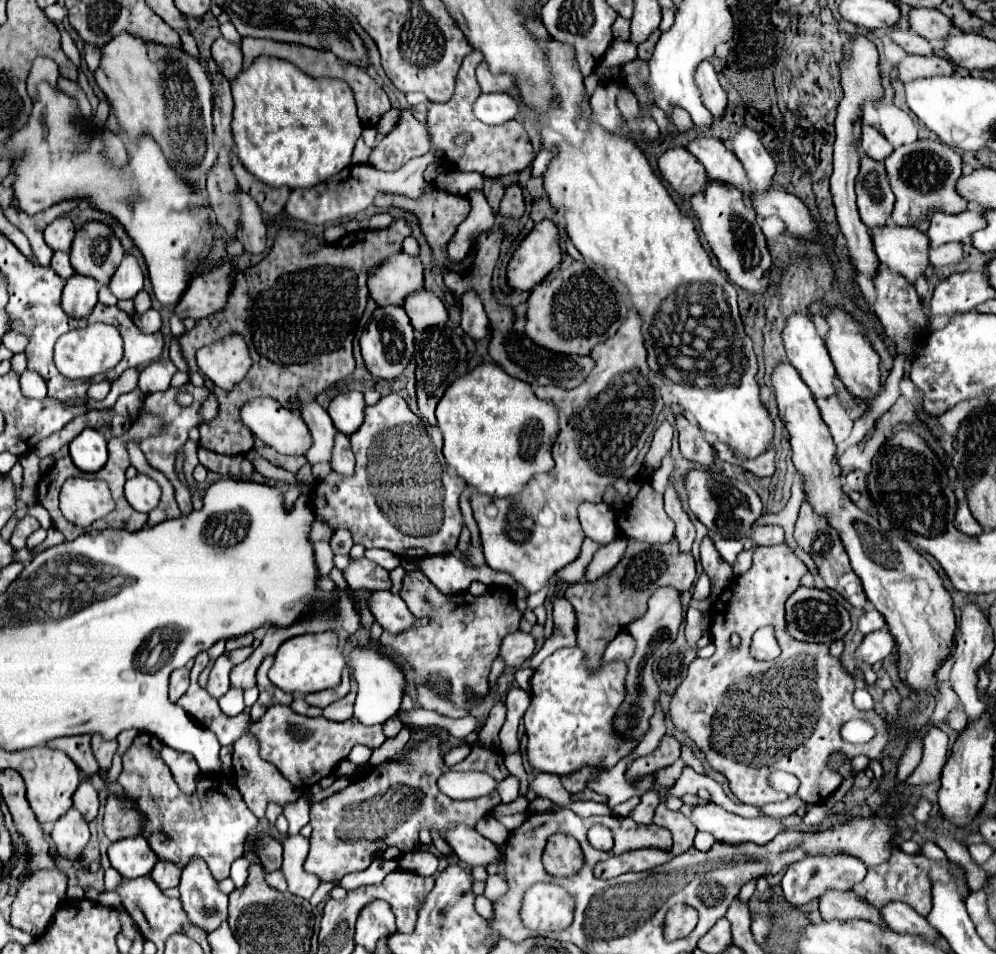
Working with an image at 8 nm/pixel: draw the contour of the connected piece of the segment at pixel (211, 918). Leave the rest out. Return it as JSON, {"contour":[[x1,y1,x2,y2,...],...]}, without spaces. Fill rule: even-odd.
{"contour":[[198,858,182,870,180,900,188,920,206,932,218,930,228,918,228,896,218,890,218,880]]}

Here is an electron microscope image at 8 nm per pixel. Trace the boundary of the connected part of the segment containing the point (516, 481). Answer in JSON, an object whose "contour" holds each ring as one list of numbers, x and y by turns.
{"contour":[[494,362,480,364,464,378,452,382,444,398,438,402,436,416,444,436,442,452,446,462,458,472,458,476,462,476,470,486,474,486,482,494,490,494,498,498,520,494,526,482,530,482,536,474,550,472,554,466,550,450,560,432,556,406,552,402,544,402,536,398,534,390,526,382,508,376]]}

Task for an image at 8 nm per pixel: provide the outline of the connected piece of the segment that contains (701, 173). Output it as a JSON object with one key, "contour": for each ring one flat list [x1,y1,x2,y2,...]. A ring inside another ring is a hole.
{"contour":[[682,146,668,148,658,158,658,168,662,172,662,178,668,180,670,186,684,198,700,192,708,180,704,166]]}

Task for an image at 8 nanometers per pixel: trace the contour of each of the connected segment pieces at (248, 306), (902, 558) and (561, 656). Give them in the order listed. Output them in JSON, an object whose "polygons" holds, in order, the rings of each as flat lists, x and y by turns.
{"polygons":[[[394,220,384,230,356,230,346,234,338,244,320,244,312,254,304,254,306,242,314,238,312,232,296,228,280,228,276,232,268,256,244,274,236,274,226,308,216,316,198,320,192,330,180,336,182,356,188,366,194,366,200,346,232,334,244,338,252,358,246,378,234,390,224,392,218,388,218,414,200,426,202,448,226,456,250,452,254,438,240,422,240,406,246,400,270,396,284,408,298,412,302,404,354,372,352,340,368,300,366,274,372,266,398,254,408,234,406,222]],[[778,362,770,378,776,392,780,418,790,434,794,466,806,478,806,498,810,500,812,508,820,516,826,516,828,522,832,522,832,526,836,526,840,532,842,544,850,556,852,570,862,580,868,600,884,616,890,634,896,640,902,680,928,698,930,694,926,694,926,688,934,690,934,672,946,658,952,646,952,634,956,630,952,598,944,590,936,570,920,552,916,552,900,536,892,536,888,530,882,530,876,518,858,510,854,502,840,490,840,466,834,462,836,446,832,442,830,430,820,416,810,388,790,366,790,362]],[[578,646,560,648,548,656,532,676,532,702,524,714,530,766,538,772,564,776,588,764,612,768,620,758,628,756,636,742,626,742,612,730,616,708,626,696,624,676,624,662,606,664,596,676,590,676]]]}

